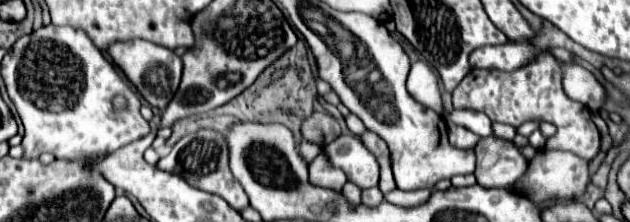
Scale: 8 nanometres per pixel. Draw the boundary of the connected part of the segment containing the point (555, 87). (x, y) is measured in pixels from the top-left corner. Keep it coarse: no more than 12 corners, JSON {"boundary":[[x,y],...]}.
{"boundary":[[552,54],[512,74],[474,68],[456,110],[514,128],[550,122],[548,150],[590,162],[602,136],[564,94]]}

